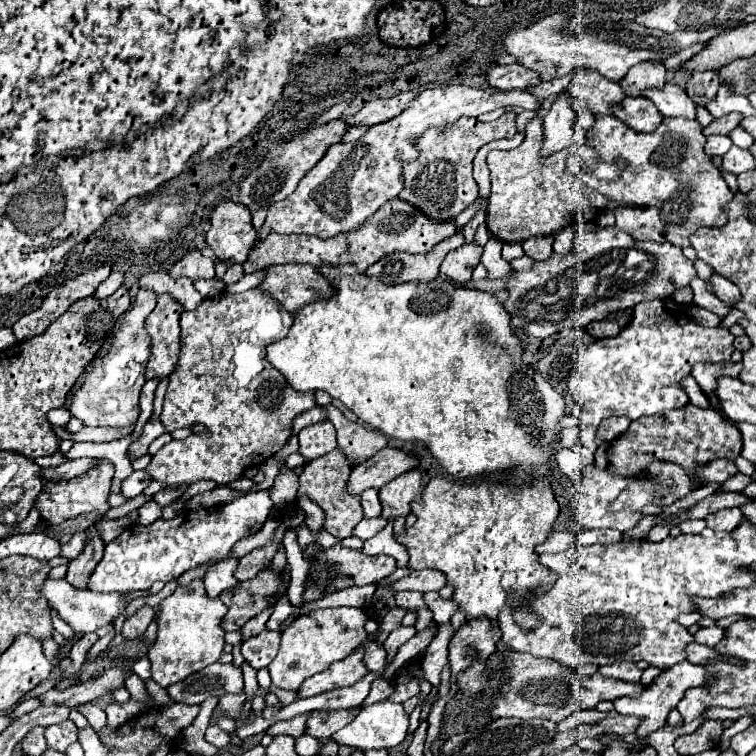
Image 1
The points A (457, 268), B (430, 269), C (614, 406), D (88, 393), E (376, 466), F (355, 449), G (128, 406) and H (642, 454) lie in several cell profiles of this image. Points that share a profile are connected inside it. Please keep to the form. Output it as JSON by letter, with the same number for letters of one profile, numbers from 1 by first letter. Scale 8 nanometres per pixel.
{"A":1,"B":2,"C":3,"D":4,"E":5,"F":6,"G":4,"H":7}

